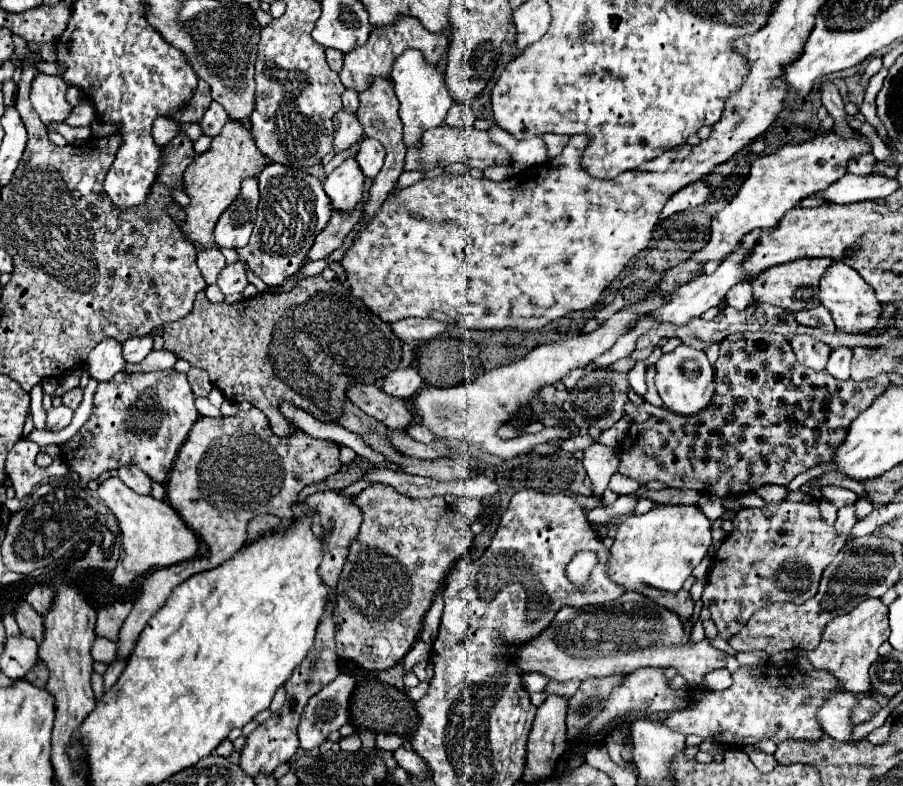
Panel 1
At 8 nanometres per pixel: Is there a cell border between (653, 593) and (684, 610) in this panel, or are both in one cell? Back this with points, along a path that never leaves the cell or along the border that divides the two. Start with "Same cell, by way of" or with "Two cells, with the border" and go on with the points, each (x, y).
Same cell, by way of (668, 600)

